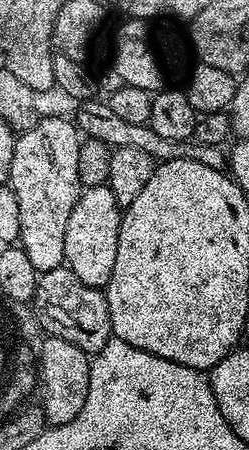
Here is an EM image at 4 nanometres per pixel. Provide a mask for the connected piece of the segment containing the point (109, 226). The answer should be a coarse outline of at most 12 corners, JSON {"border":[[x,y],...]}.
{"border":[[85,188],[67,218],[64,267],[109,287],[123,210]]}

